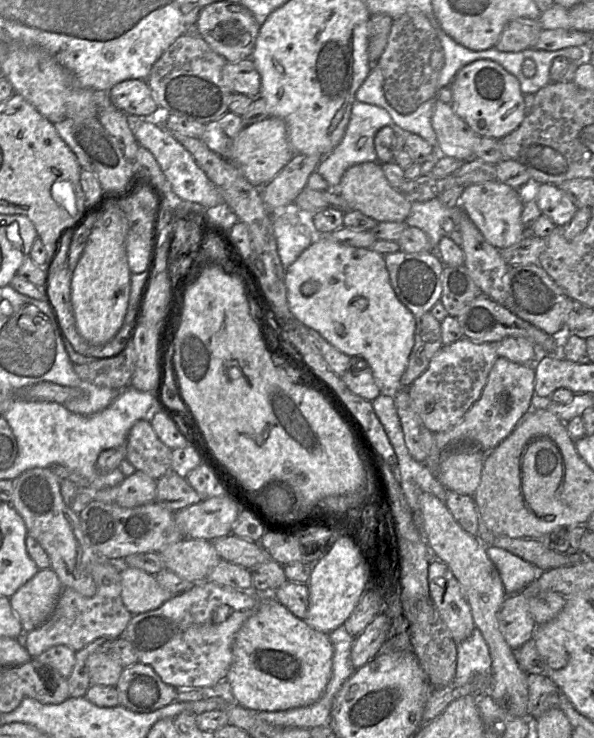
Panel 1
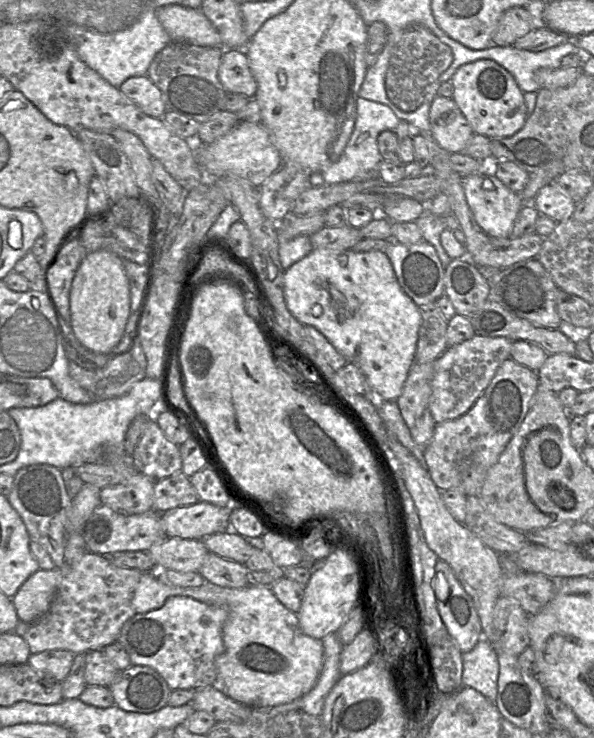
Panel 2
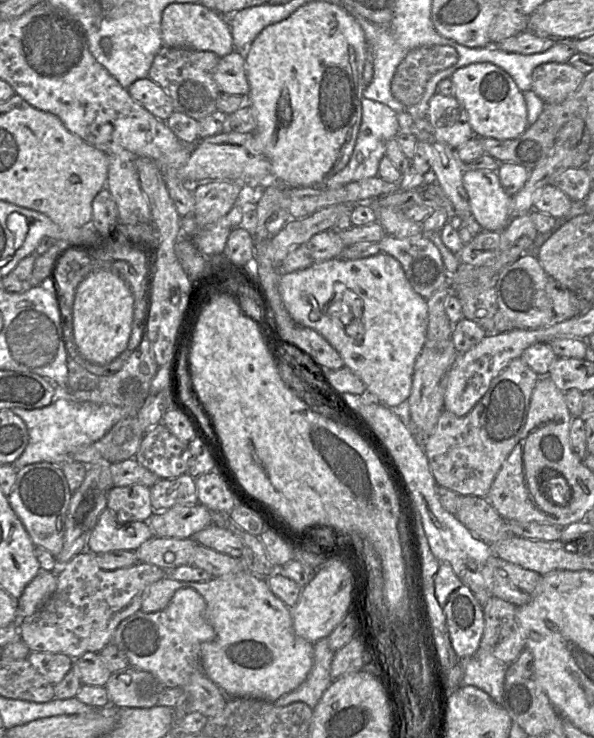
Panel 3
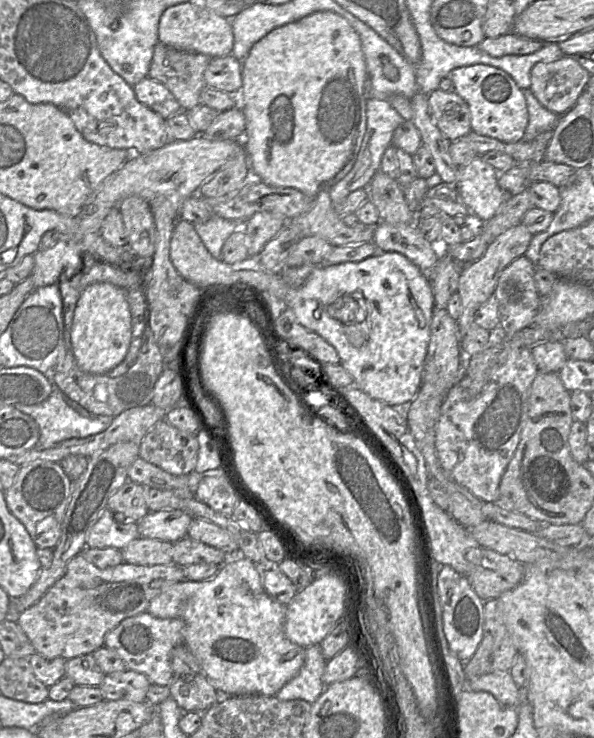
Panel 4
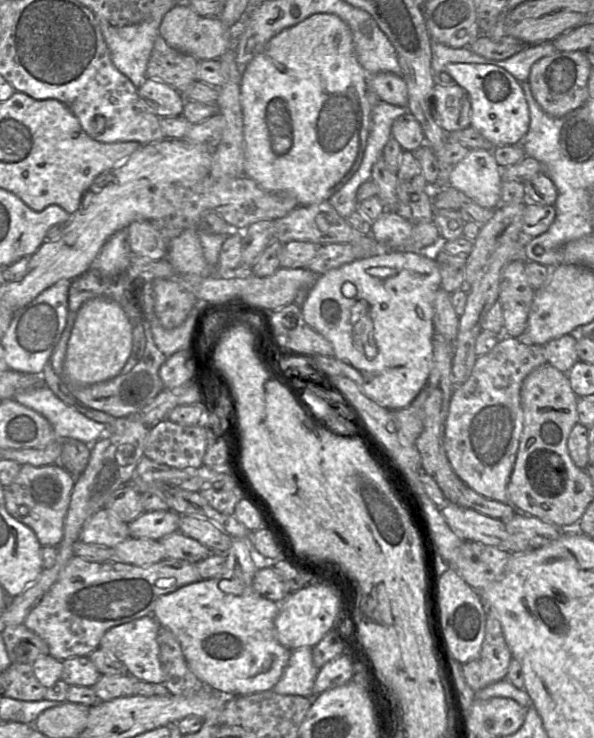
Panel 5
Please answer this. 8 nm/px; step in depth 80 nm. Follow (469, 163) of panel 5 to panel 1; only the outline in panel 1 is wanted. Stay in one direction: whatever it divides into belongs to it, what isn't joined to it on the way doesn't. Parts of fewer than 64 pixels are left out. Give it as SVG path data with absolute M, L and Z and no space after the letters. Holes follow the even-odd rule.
M498 180L465 186L459 198L459 207L481 231L488 243L498 249L510 247L527 233L521 222L525 188L518 190Z

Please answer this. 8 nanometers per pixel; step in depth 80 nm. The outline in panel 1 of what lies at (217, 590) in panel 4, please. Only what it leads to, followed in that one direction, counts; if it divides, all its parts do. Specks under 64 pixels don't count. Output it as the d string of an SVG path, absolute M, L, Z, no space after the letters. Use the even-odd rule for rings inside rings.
M123 560L109 561L120 567L121 597L132 615L155 610L174 596L158 584L154 575L138 568L124 566ZM260 598L258 609L237 632L227 674L234 700L251 710L283 711L316 702L332 673L333 645L328 633L309 626L275 598Z

